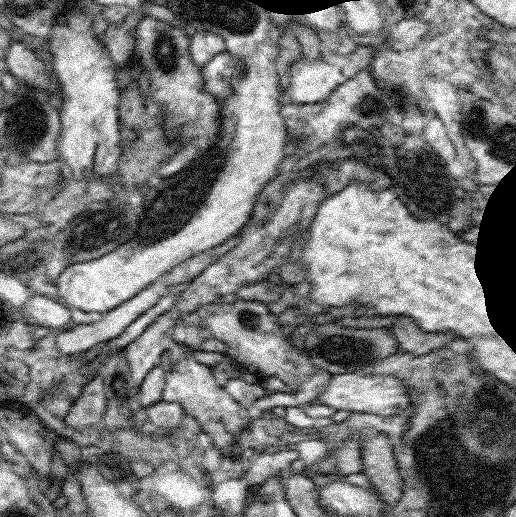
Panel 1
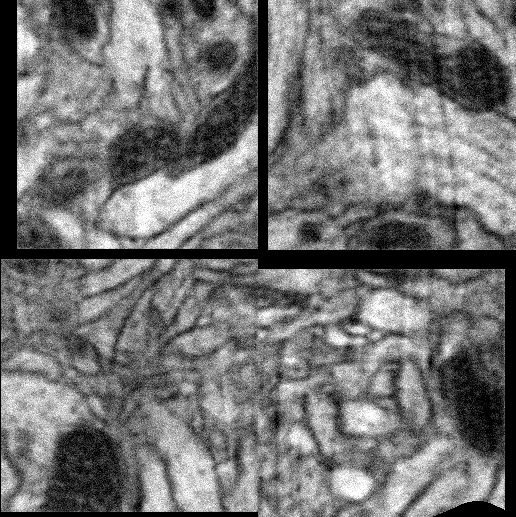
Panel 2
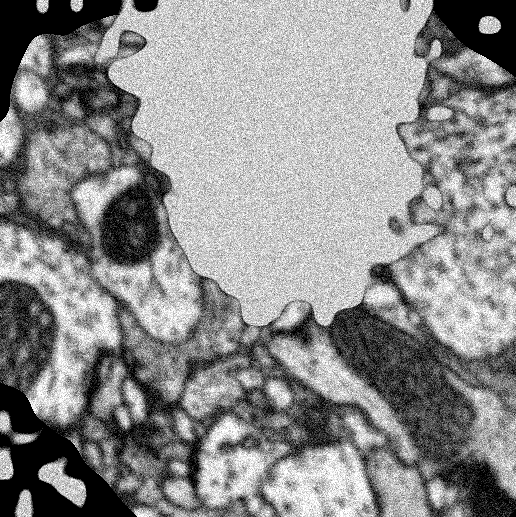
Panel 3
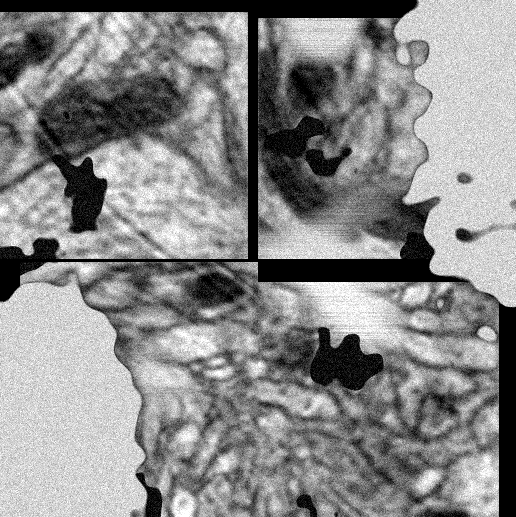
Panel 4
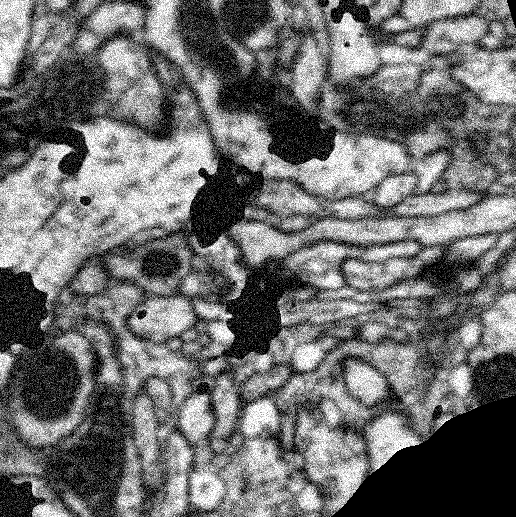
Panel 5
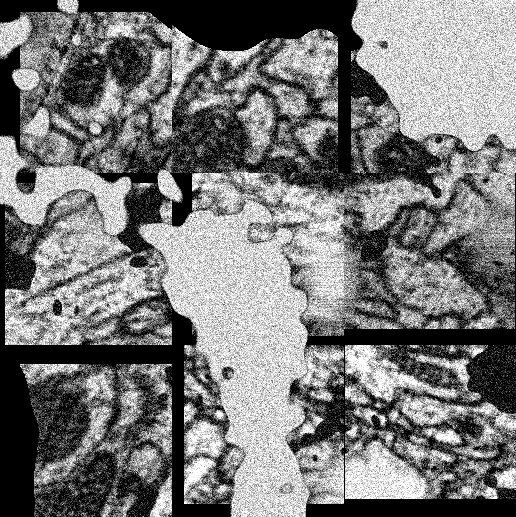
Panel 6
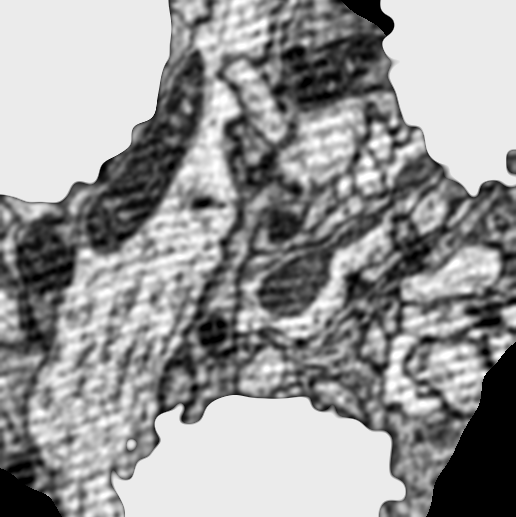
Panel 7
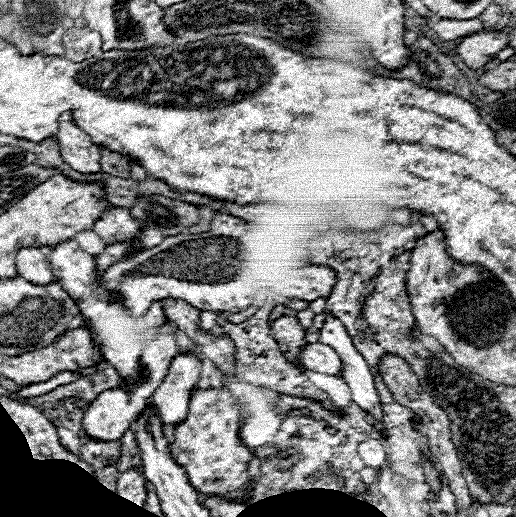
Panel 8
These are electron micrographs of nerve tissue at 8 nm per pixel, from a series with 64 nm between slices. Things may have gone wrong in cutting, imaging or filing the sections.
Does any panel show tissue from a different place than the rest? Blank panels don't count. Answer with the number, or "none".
3

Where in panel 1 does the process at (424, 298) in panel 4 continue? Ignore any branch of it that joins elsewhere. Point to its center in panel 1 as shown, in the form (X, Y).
(39, 312)

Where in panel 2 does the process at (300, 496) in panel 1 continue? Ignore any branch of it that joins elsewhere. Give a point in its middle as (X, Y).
(319, 413)

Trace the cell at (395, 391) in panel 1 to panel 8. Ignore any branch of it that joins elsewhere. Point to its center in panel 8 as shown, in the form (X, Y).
(306, 284)

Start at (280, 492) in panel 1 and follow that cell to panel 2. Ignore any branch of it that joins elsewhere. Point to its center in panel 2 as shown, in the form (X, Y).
(293, 411)

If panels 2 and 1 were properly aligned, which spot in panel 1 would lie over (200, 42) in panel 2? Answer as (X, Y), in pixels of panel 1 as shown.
(154, 105)

